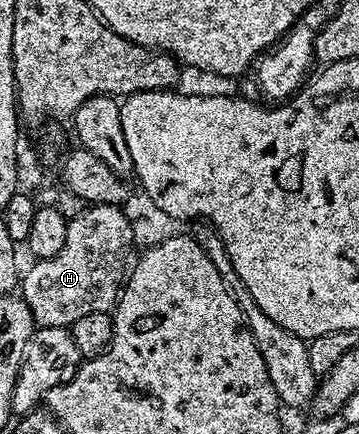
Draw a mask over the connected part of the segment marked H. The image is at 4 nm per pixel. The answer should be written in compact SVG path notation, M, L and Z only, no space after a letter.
M87 205L86 210L68 221L68 237L64 240L64 248L56 252L56 256L39 258L30 271L20 278L20 297L26 301L38 326L70 327L80 316L89 316L92 312L113 311L120 287L124 282L126 253L135 245L132 228L125 218L122 206Z

